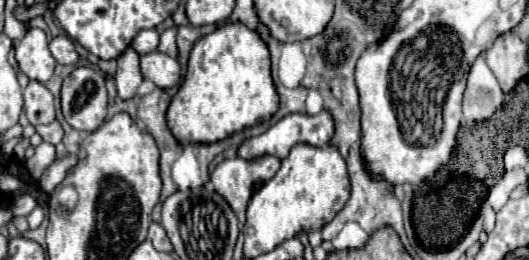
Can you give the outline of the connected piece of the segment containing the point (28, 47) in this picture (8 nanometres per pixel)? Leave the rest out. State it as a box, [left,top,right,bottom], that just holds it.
[16,27,56,83]

